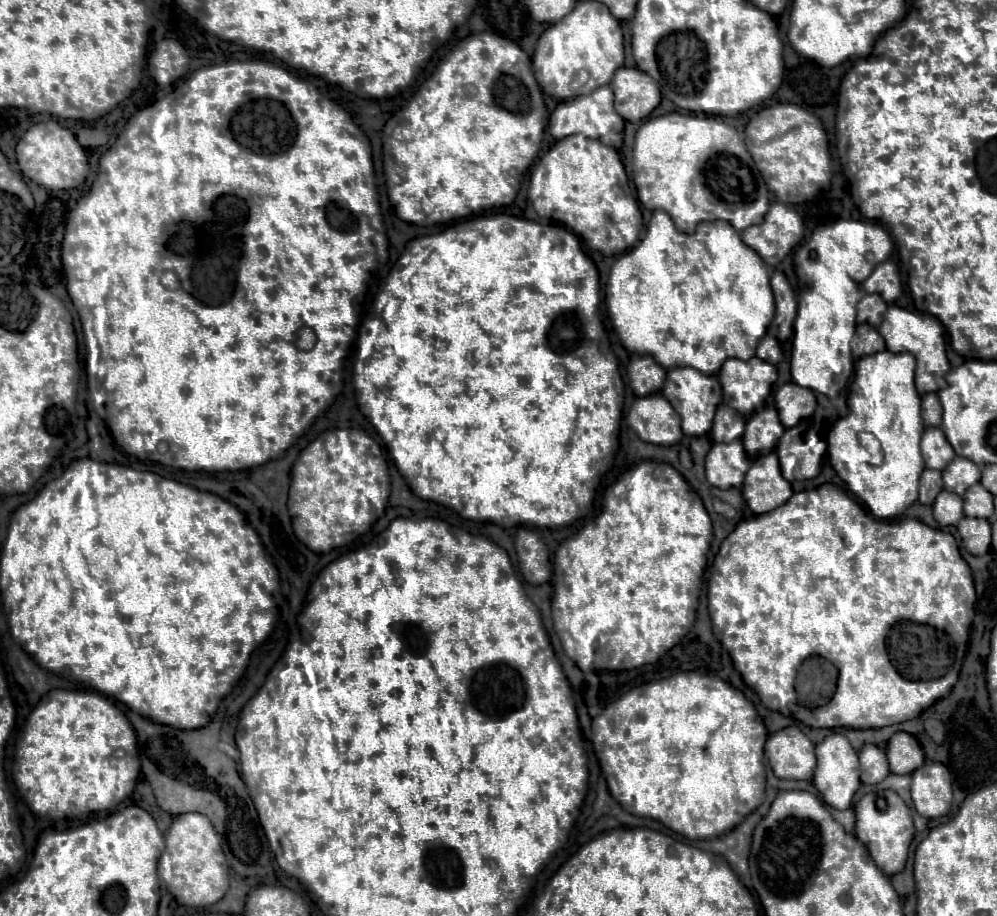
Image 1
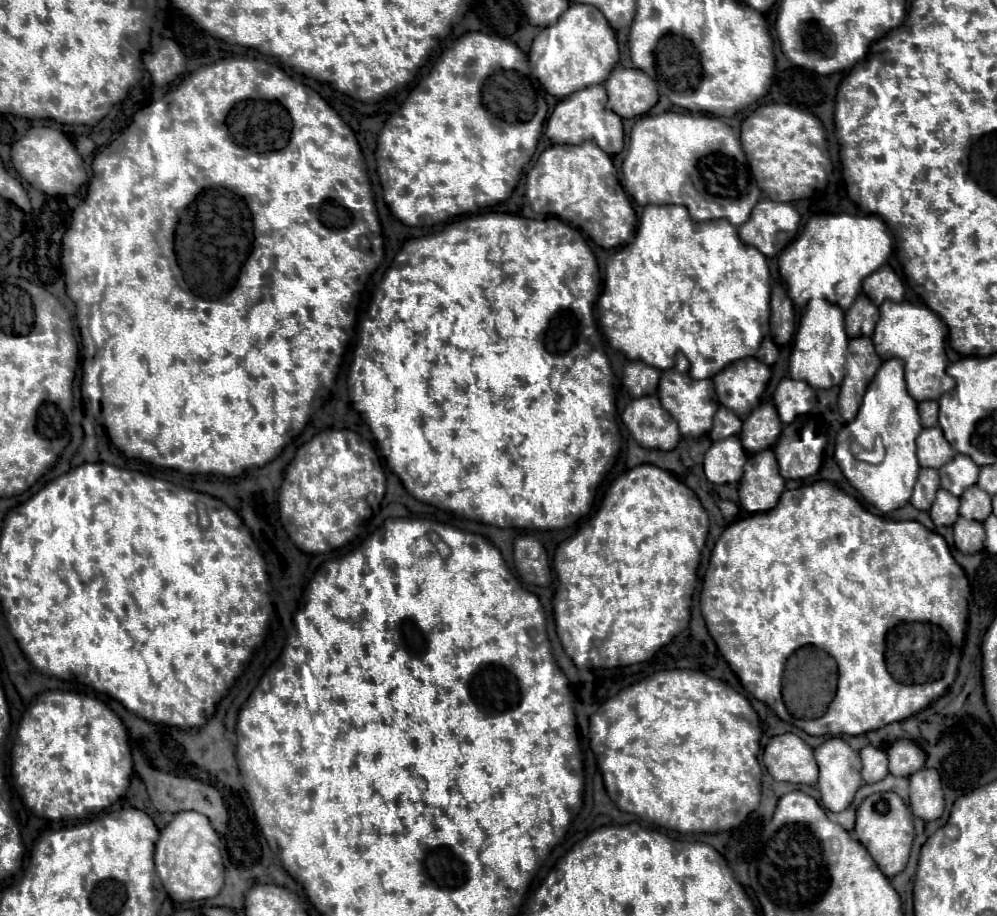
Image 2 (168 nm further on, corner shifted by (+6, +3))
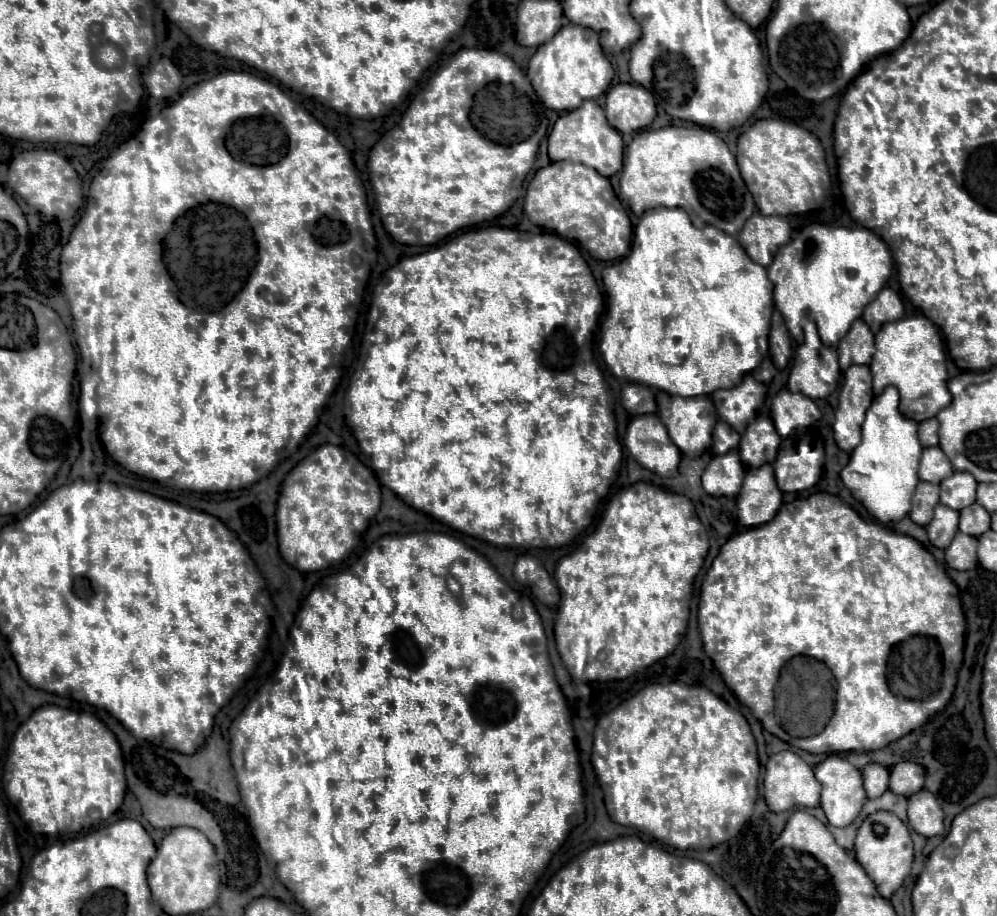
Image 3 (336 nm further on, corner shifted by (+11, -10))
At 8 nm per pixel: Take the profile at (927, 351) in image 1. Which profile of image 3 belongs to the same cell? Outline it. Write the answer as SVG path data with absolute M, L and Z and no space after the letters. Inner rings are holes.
M909 316L891 324L883 324L875 336L875 344L877 352L871 362L873 392L881 394L885 386L893 384L901 396L899 410L903 416L923 422L937 416L937 412L951 402L951 392L947 390L943 338L931 320L925 316Z

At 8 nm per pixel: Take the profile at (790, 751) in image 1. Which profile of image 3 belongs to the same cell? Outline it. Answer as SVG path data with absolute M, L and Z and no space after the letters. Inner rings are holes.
M783 750L773 756L769 756L769 762L765 766L765 780L763 780L763 792L767 806L773 812L783 812L795 806L805 806L813 808L819 806L819 794L821 794L821 784L813 776L813 768L795 752Z

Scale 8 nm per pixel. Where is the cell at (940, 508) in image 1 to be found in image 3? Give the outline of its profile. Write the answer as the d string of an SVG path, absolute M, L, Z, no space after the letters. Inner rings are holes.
M937 504L933 520L931 524L927 524L927 534L931 544L937 548L947 548L957 532L957 524L959 524L959 512L943 504Z

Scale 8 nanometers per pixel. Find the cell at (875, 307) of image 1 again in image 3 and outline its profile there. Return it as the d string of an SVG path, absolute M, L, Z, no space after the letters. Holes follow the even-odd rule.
M859 318L843 336L843 340L837 346L839 352L839 364L841 370L847 370L851 364L869 364L871 356L875 354L875 338L871 328Z

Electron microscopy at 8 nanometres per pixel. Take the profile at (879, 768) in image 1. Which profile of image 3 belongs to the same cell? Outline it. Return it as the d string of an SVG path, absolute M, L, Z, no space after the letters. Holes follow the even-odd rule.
M871 762L861 770L861 774L863 774L863 784L865 784L867 798L879 798L887 790L889 770L885 766Z

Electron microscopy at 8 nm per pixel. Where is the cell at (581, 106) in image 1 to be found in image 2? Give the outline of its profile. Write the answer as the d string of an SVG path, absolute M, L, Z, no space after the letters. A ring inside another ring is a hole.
M592 85L582 91L572 93L570 97L562 99L554 113L550 115L546 123L546 137L550 137L552 143L570 143L570 145L580 145L584 141L594 141L602 151L608 155L616 155L624 149L624 127L622 119L606 109L606 91L604 85Z

